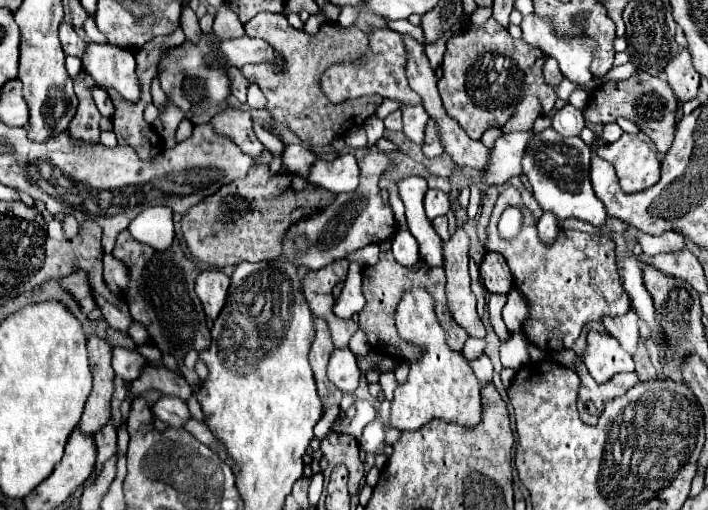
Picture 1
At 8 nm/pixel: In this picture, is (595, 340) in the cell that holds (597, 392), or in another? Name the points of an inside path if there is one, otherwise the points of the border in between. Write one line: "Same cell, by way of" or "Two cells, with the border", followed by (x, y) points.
Two cells, with the border (581, 360), (586, 364), (591, 378), (594, 378), (594, 381), (598, 383), (612, 379), (618, 373), (635, 372)

